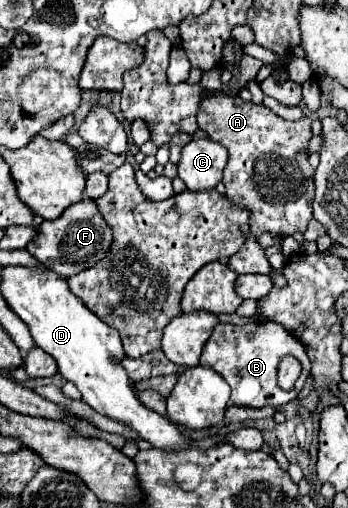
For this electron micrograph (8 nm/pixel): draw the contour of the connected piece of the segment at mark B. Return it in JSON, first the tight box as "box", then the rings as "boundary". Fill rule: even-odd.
{"box":[201,321,311,407],"boundary":[[[249,321],[243,327],[231,323],[227,325],[219,323],[203,347],[201,365],[215,369],[229,383],[231,405],[245,405],[245,407],[279,407],[297,399],[311,371],[311,361],[303,345],[273,321]],[[283,355],[293,355],[303,365],[301,377],[297,379],[297,385],[291,391],[283,391],[277,387],[277,365]]]}

